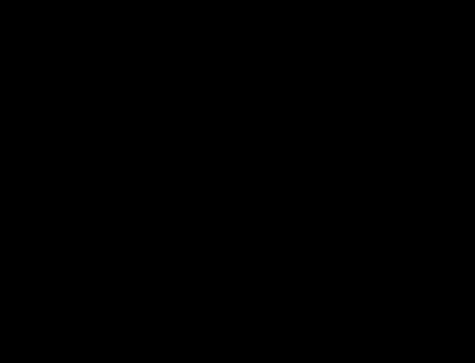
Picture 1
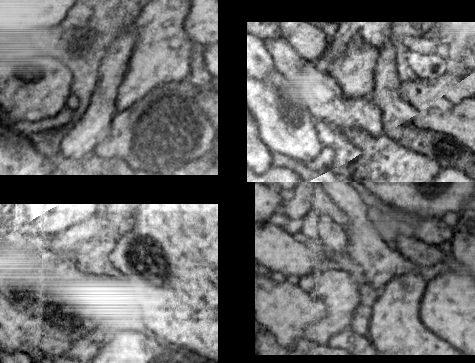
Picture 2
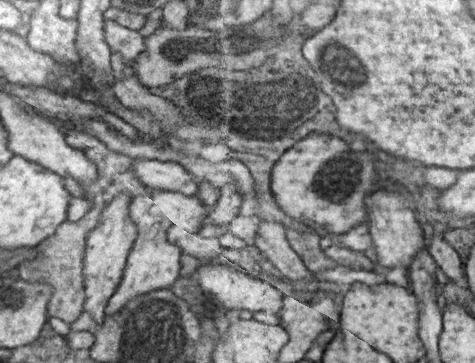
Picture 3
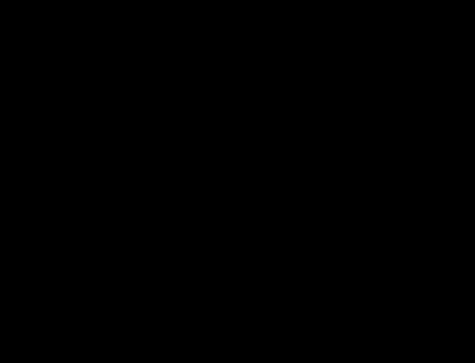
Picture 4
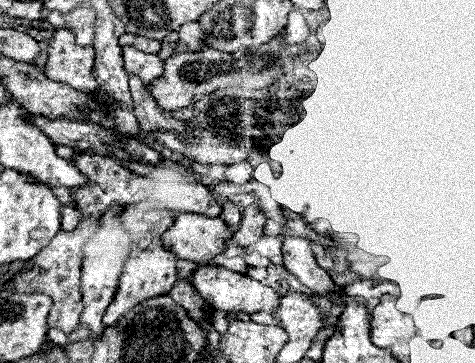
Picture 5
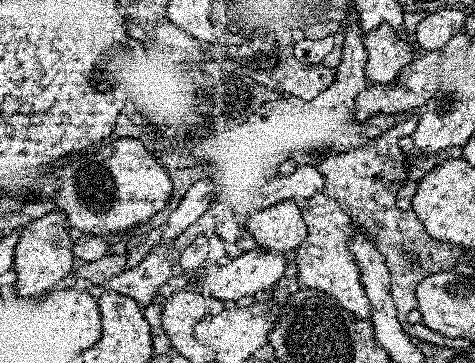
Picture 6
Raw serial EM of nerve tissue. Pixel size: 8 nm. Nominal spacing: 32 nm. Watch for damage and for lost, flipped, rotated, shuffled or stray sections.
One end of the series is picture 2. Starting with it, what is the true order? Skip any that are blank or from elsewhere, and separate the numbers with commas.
2, 6, 5, 3

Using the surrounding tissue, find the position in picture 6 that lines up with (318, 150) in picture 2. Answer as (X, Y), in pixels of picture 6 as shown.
(417, 140)

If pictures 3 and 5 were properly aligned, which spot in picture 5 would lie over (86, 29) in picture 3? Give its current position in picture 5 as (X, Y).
(103, 55)

